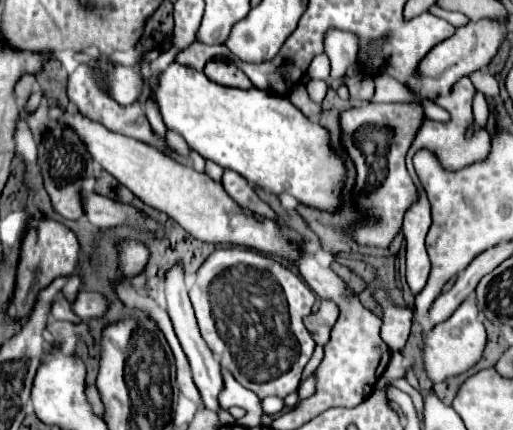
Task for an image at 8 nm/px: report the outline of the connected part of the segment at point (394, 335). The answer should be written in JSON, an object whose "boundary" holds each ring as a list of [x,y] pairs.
{"boundary":[[[378,290],[374,293],[377,303],[384,307],[384,325],[382,325],[382,339],[392,351],[400,351],[406,345],[408,333],[410,333],[410,321],[412,311],[410,307],[396,307],[392,305],[389,295]]]}

